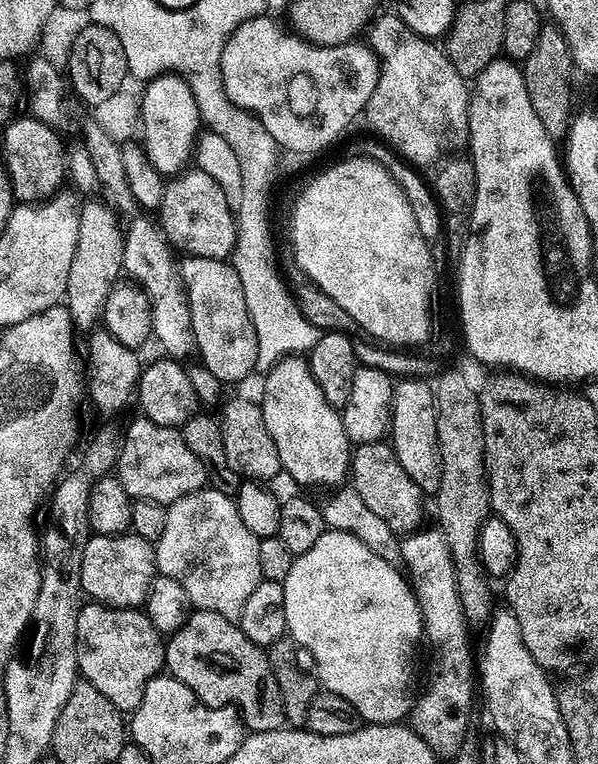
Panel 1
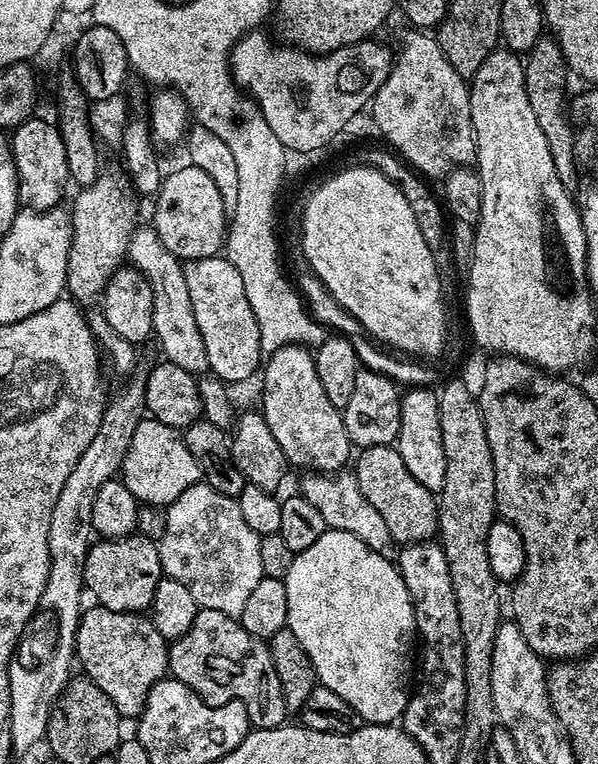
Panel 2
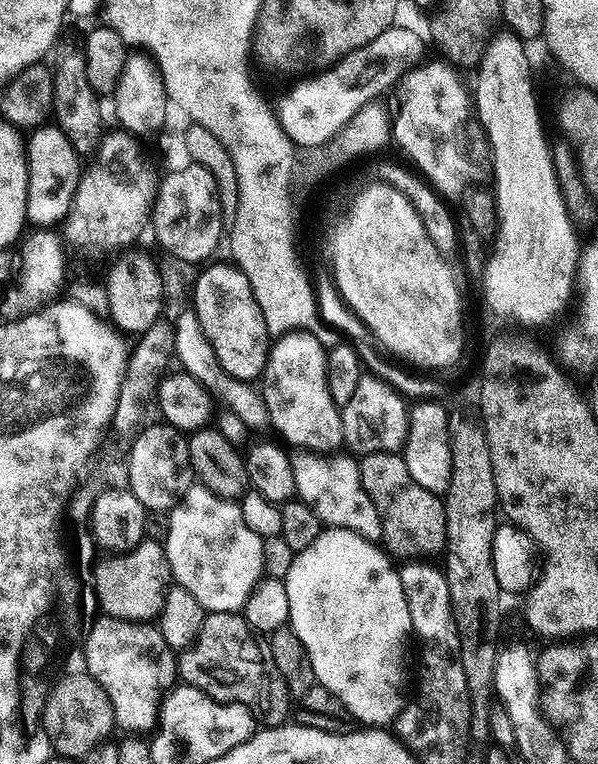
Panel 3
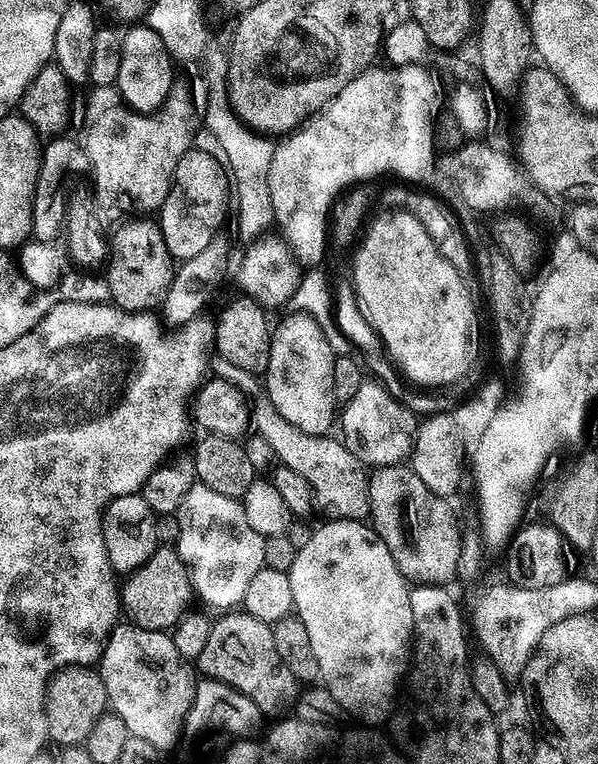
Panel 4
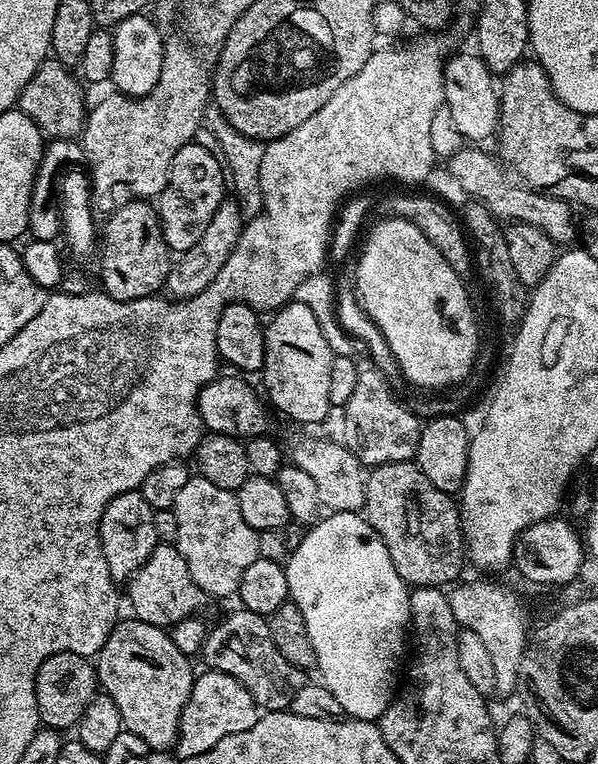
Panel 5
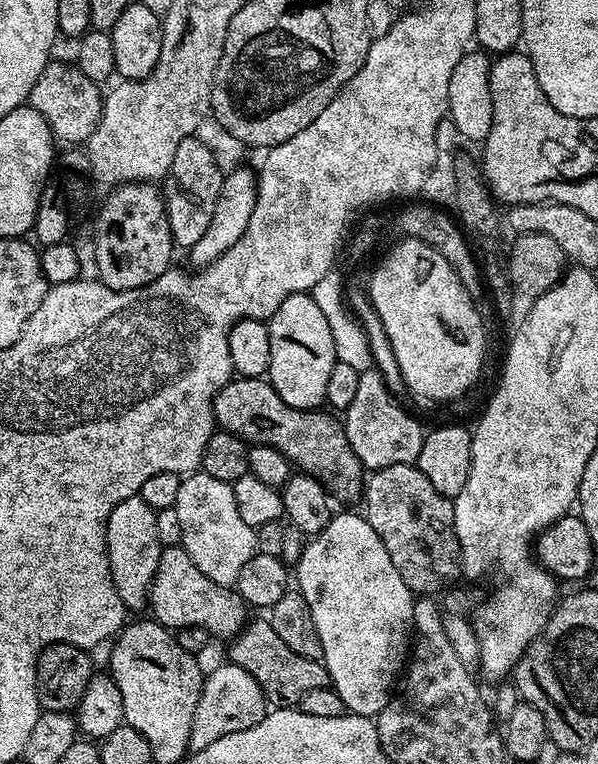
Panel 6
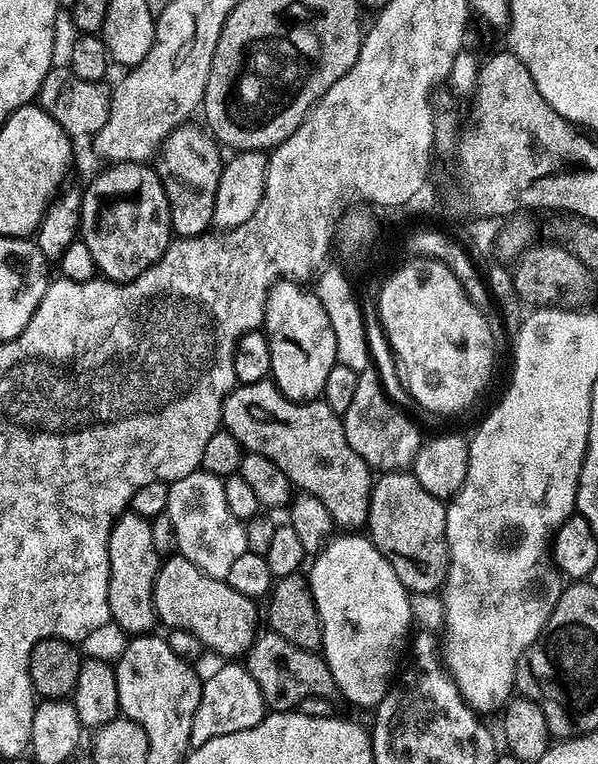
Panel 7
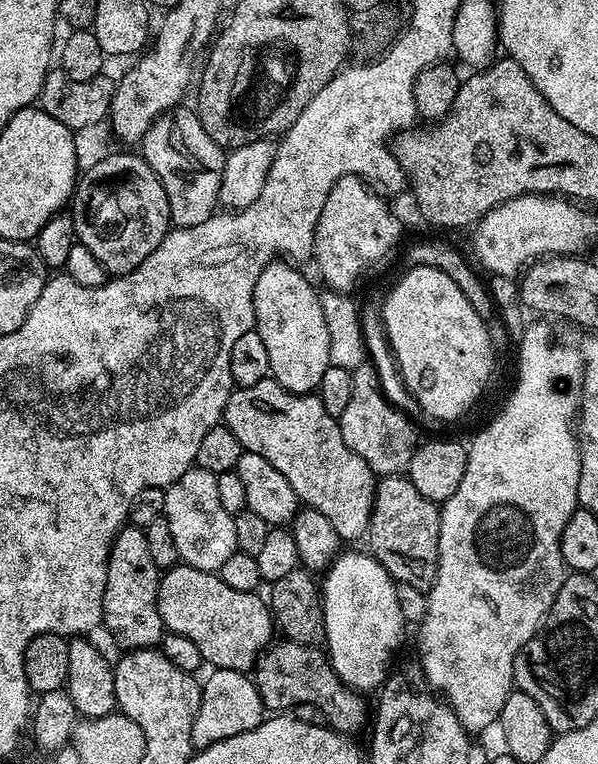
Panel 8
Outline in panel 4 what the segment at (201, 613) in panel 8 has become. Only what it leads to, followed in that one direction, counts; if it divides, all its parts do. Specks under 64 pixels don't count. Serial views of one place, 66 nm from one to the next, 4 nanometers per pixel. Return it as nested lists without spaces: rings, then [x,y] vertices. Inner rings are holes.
[[[160,546],[145,564],[133,568],[127,573],[125,582],[119,589],[122,612],[131,623],[140,628],[163,632],[176,627],[183,615],[184,603],[193,599],[192,582],[188,579],[188,569],[184,567],[182,558],[170,546]]]

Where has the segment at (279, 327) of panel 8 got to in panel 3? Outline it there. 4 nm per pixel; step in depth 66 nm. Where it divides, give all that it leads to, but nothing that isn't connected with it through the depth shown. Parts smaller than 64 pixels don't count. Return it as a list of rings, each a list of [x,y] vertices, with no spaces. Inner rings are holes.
[[[288,331],[269,347],[268,361],[262,377],[262,391],[271,425],[275,425],[278,431],[296,444],[294,446],[332,454],[339,449],[336,447],[344,444],[341,409],[330,398],[330,386],[326,386],[326,349],[311,332]]]

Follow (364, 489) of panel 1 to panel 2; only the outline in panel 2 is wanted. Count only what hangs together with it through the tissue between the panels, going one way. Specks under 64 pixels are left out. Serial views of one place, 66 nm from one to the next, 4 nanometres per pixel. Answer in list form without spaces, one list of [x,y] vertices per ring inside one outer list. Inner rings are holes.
[[[387,444],[386,446],[361,448],[358,455],[360,457],[356,460],[356,468],[354,467],[356,481],[366,502],[370,502],[370,506],[374,506],[374,510],[378,510],[378,514],[382,514],[382,522],[386,522],[386,530],[390,532],[390,538],[400,546],[431,541],[439,529],[440,509],[437,497],[430,490],[426,490],[426,486],[422,486],[422,482],[418,482],[418,478],[414,478],[414,474],[410,474],[410,470],[406,470],[406,462],[402,462],[400,451],[395,446]]]

